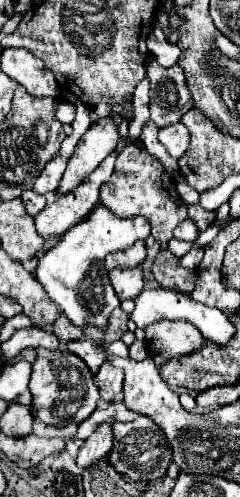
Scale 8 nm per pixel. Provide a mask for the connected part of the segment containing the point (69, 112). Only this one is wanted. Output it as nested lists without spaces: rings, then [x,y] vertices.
[[[57,100],[57,120],[61,124],[73,122],[73,106],[67,100]]]

